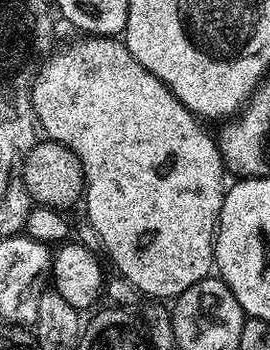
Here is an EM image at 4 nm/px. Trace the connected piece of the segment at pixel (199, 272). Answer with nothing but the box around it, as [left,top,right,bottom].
[31,36,225,302]

